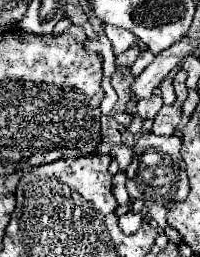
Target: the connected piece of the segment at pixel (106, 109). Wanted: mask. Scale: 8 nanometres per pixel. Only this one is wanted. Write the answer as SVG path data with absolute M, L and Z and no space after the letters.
M108 76L102 78L102 90L104 90L104 94L106 94L104 100L102 100L102 114L110 114L110 110L114 108L116 100L118 100L118 96L116 96L114 88L110 86L110 78L108 78Z

